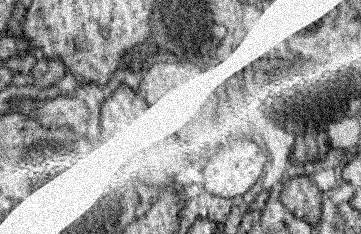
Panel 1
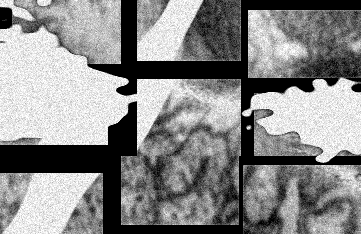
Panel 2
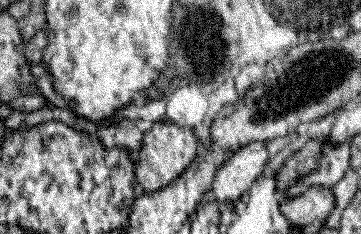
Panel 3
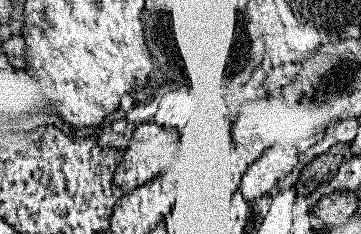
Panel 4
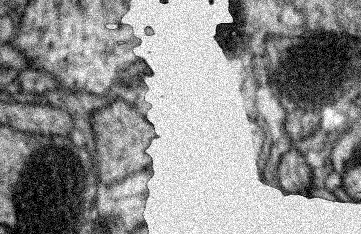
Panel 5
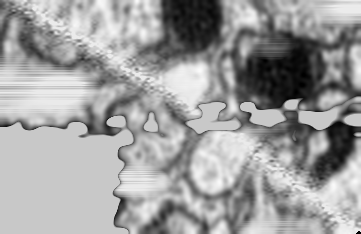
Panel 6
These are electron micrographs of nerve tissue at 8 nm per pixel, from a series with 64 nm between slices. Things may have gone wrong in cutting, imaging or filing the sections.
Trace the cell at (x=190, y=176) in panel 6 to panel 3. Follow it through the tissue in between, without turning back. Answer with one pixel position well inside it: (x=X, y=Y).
(x=250, y=162)

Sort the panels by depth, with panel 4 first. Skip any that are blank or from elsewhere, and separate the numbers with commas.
4, 3, 2, 1, 5, 6

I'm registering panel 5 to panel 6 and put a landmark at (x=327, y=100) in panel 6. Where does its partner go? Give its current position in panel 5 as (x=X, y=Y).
(x=351, y=100)

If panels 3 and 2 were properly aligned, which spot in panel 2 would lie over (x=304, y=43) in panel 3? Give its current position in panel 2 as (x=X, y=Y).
(x=315, y=56)

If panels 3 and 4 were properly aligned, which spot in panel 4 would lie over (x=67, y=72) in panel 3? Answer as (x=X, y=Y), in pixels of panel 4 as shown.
(x=51, y=72)

